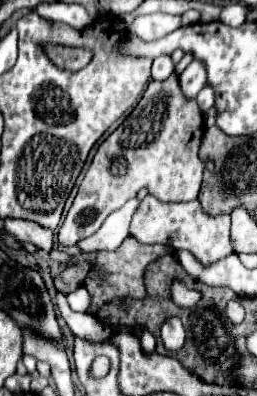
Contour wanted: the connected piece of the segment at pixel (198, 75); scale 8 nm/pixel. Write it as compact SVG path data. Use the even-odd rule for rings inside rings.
M192 61L180 75L180 89L188 99L196 99L198 91L206 85L206 69L200 61Z

